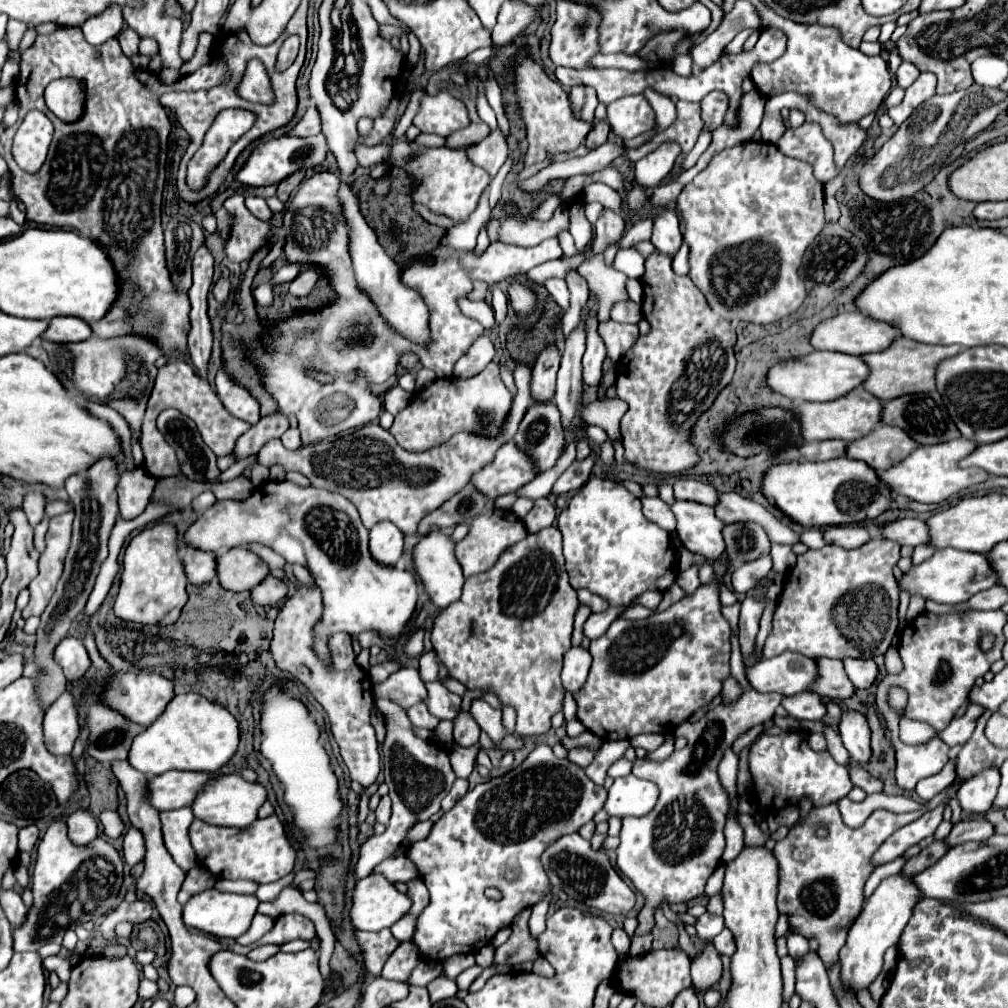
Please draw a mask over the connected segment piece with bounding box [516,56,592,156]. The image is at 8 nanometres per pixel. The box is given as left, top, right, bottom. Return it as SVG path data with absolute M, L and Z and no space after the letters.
M528 56L518 58L516 92L520 98L520 110L522 110L522 118L526 122L528 138L536 138L540 144L544 144L544 148L548 150L550 156L554 156L556 152L574 152L582 144L586 134L590 132L592 124L574 118L572 106L568 100L568 92L558 82L550 80L546 76L546 72L542 70L542 66L536 64L534 60L530 60Z

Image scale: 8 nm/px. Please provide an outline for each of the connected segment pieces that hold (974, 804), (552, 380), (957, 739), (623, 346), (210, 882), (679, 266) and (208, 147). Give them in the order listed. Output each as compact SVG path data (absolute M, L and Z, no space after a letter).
M988 768L984 772L976 774L974 778L970 778L968 782L964 782L958 788L956 798L958 798L964 812L982 814L982 812L988 812L992 808L998 786L1000 786L998 768L996 770Z
M548 344L532 372L532 400L552 400L554 398L554 386L556 386L556 372L560 366L560 350L556 344Z
M968 704L966 714L964 714L962 718L958 718L958 720L952 720L952 722L946 726L946 730L940 732L940 738L942 738L950 748L952 748L952 746L962 746L962 744L966 744L968 738L970 738L972 732L974 732L976 720L978 720L978 716L980 716L982 712L984 712L982 706L978 706L978 704Z
M608 320L600 324L600 336L608 346L608 356L612 360L618 360L626 354L626 350L630 350L630 346L634 346L640 332L638 324L618 324Z
M192 868L186 874L186 880L184 880L182 888L180 888L178 902L180 904L186 904L194 894L204 892L208 888L214 888L214 876L206 868Z
M684 244L678 254L674 256L672 260L672 270L678 274L678 276L686 276L688 274L688 246Z
M228 108L218 114L204 136L202 148L188 164L188 186L198 190L206 184L208 172L226 156L228 148L256 122L256 114L248 110Z

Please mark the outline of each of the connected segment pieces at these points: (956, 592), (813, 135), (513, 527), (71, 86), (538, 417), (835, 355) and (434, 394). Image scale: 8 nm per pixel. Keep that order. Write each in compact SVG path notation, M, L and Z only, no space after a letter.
M948 546L948 548L934 552L934 556L922 562L920 566L912 566L912 570L904 574L904 578L898 584L910 594L920 594L940 604L962 604L970 600L974 594L996 586L998 576L992 570L992 566L988 566L988 558L984 554L962 552L962 550Z
M806 122L798 128L788 128L776 146L782 150L782 154L812 164L814 176L822 178L824 182L836 176L832 146L824 138L818 124Z
M486 510L484 514L476 516L476 520L472 522L472 528L468 532L468 536L456 544L456 558L464 570L464 576L474 576L480 572L490 570L496 560L500 558L500 554L514 542L520 542L522 538L528 536L528 530L524 526L524 522L510 510Z
M60 78L46 86L46 106L62 120L74 122L84 112L84 88L74 78Z
M534 402L528 408L526 416L522 418L520 428L514 436L514 442L538 462L540 470L552 468L560 456L562 446L564 446L564 430L562 430L560 414L558 414L558 408L554 406L554 402Z
M812 352L798 360L788 360L772 366L768 372L768 386L774 392L780 392L796 402L800 400L816 400L816 402L828 402L832 398L842 398L842 394L858 388L870 374L870 368L866 362L862 362L860 356L850 356L842 352Z
M488 364L472 378L440 378L432 386L418 390L416 398L396 416L390 434L408 452L424 452L450 440L458 432L496 436L512 404L512 394L504 386L498 364Z

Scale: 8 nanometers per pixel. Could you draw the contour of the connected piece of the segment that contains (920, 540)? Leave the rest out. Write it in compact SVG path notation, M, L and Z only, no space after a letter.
M904 518L904 520L896 520L896 522L880 526L878 536L886 540L894 540L902 546L918 546L928 542L928 526L922 520Z

